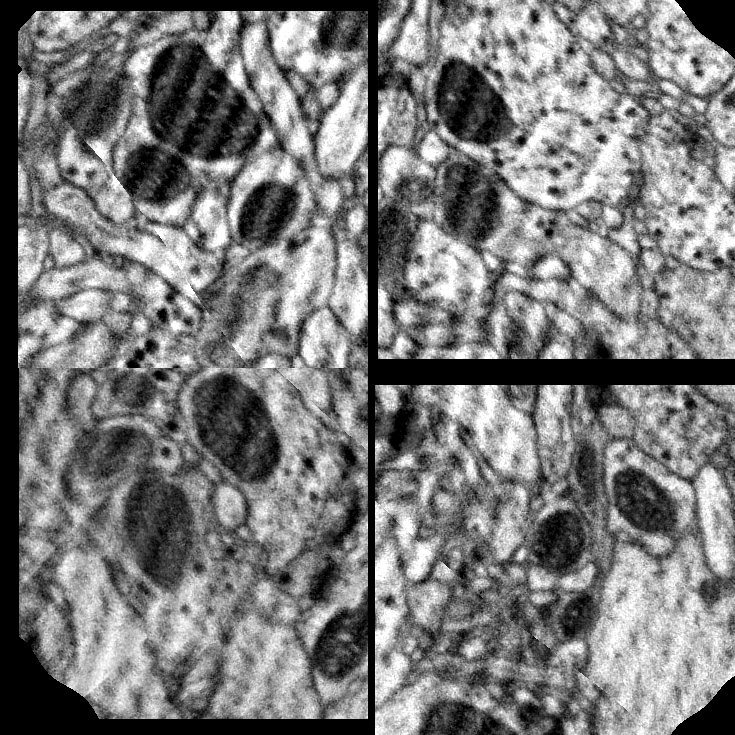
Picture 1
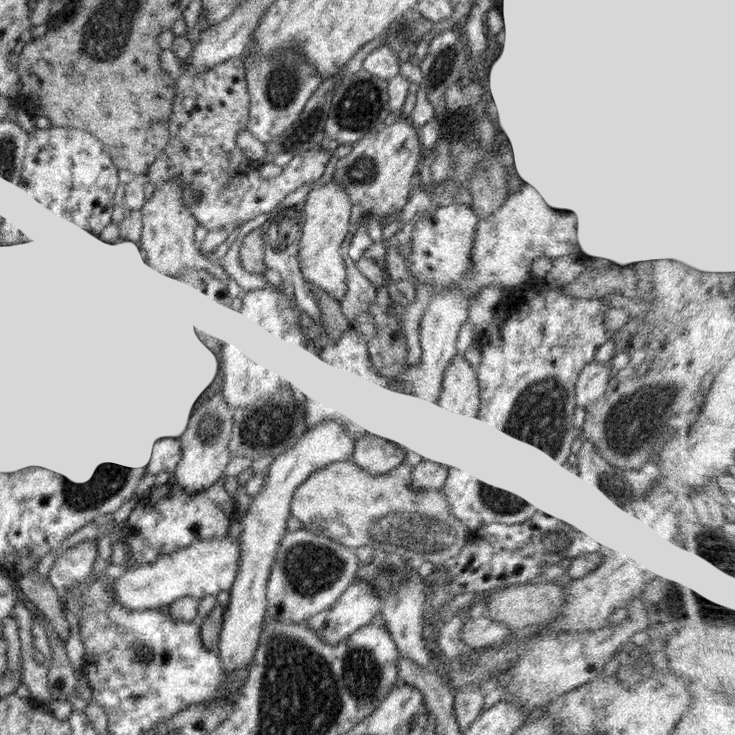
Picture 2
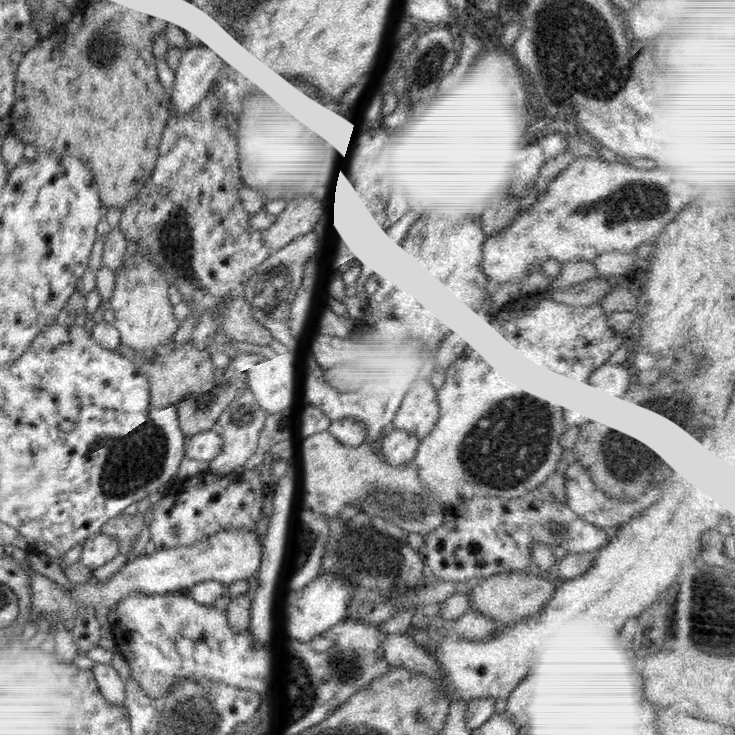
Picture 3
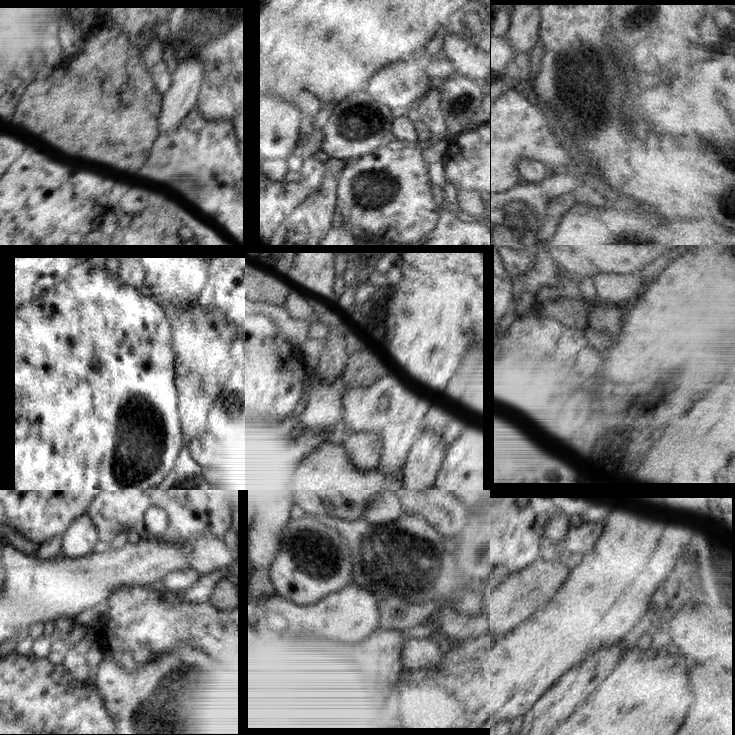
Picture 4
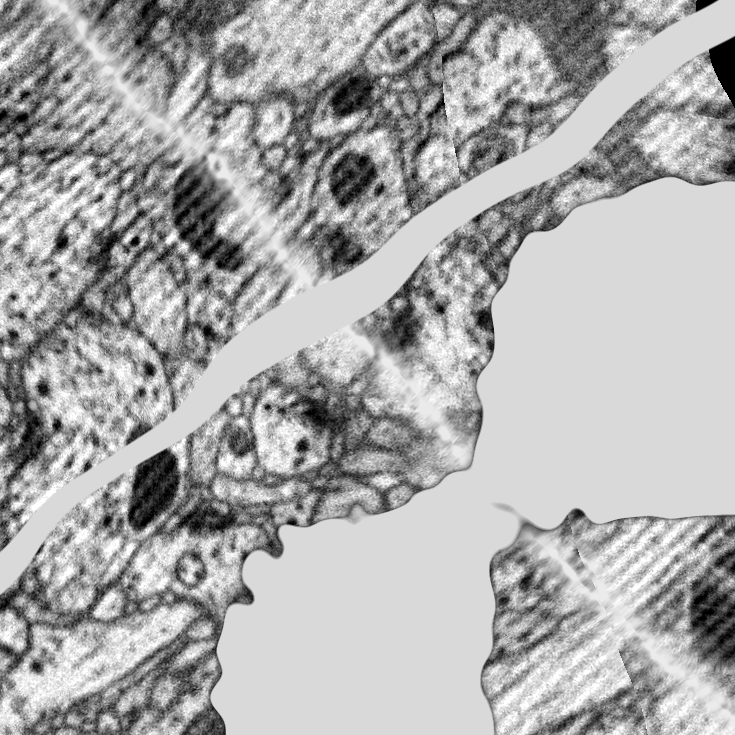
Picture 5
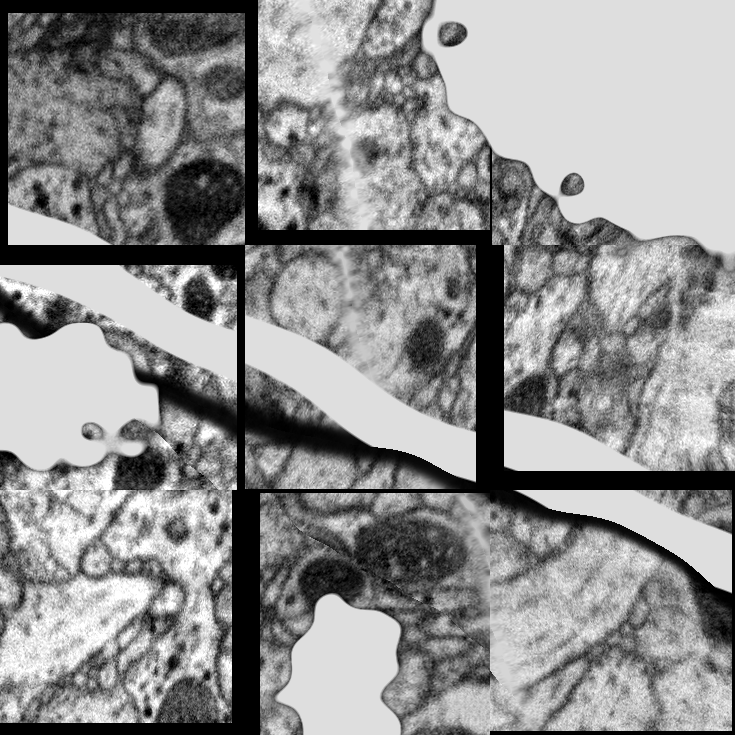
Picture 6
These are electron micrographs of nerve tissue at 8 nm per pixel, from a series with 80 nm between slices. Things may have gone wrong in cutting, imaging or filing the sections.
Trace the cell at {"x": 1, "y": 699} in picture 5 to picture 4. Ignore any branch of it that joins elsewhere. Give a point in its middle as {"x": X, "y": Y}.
{"x": 34, "y": 592}

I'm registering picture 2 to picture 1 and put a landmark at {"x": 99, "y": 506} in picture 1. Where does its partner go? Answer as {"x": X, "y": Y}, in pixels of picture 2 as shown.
{"x": 660, "y": 464}

